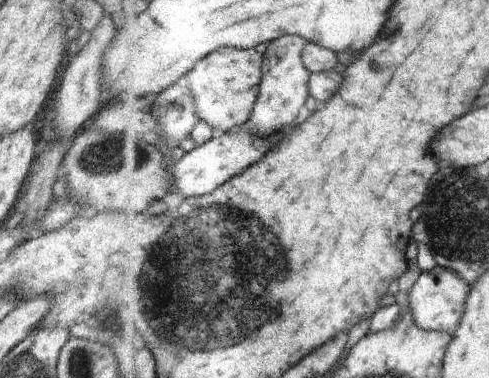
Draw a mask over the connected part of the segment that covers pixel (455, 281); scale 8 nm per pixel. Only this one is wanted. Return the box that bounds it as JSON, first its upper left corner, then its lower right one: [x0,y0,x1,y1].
[409,264,472,335]

